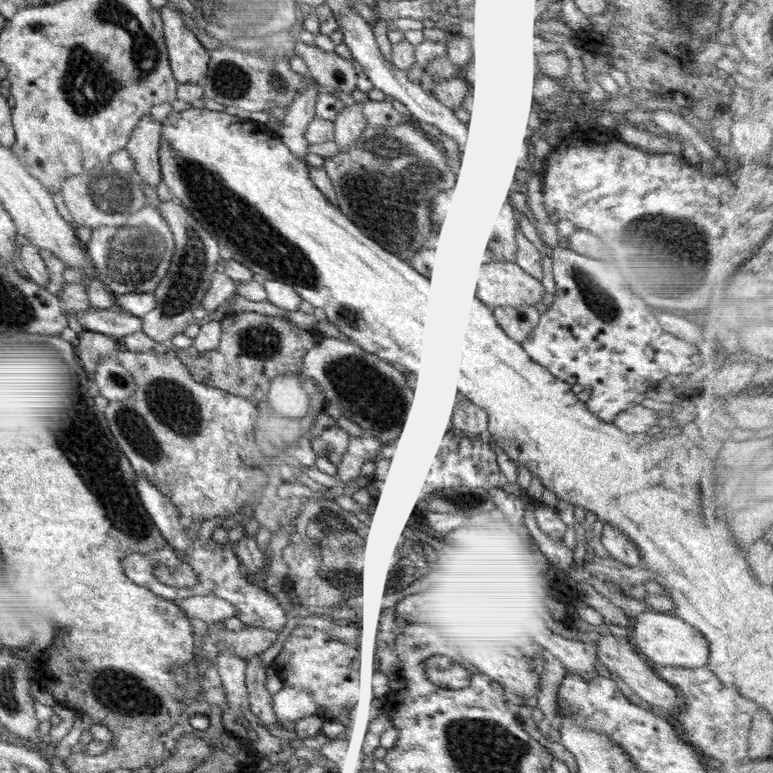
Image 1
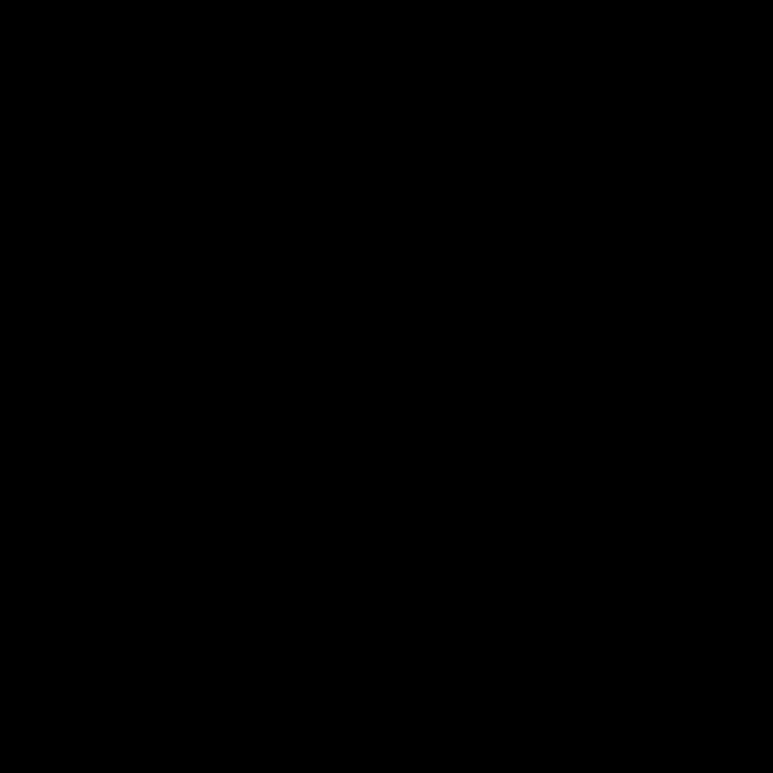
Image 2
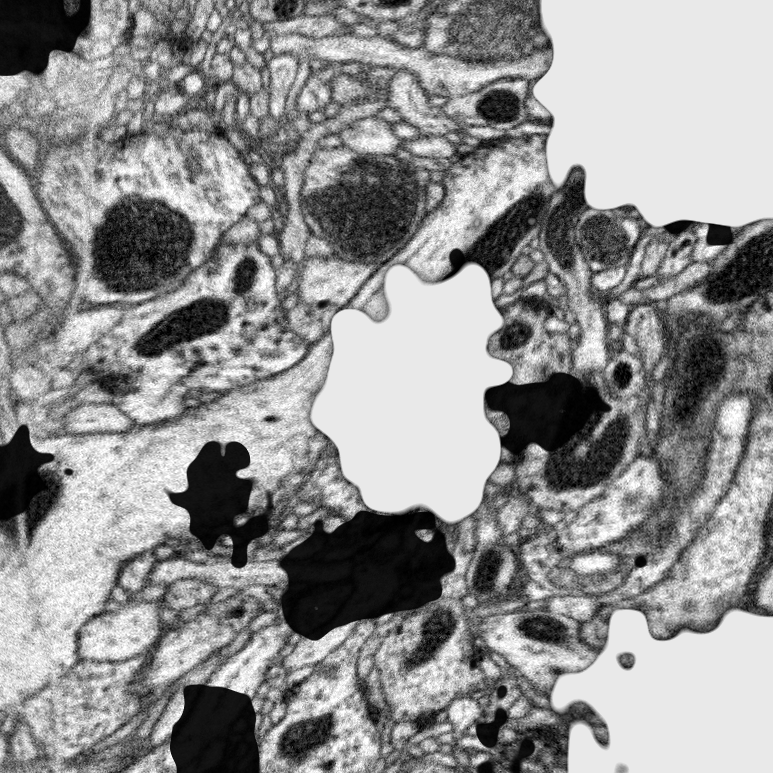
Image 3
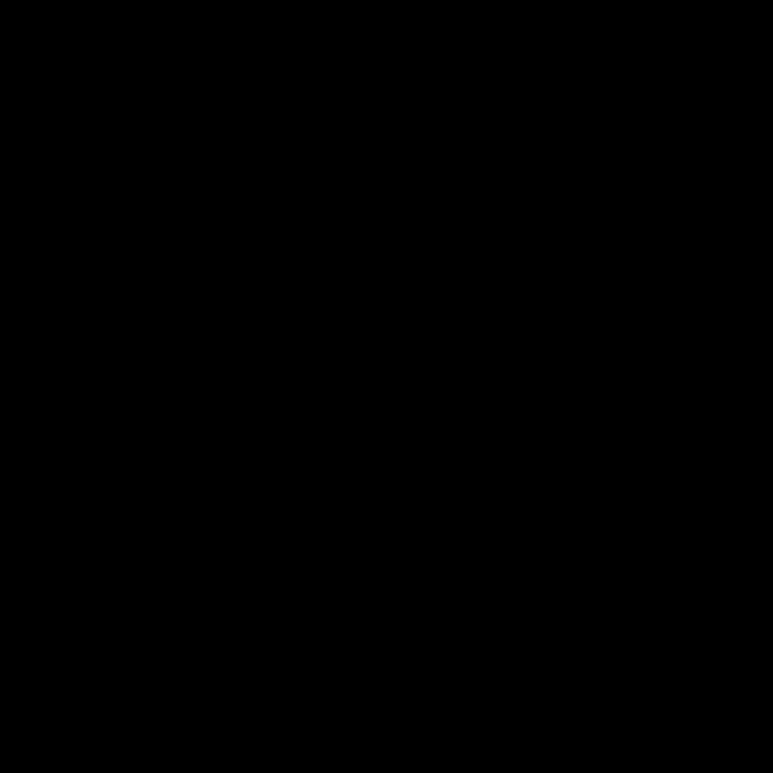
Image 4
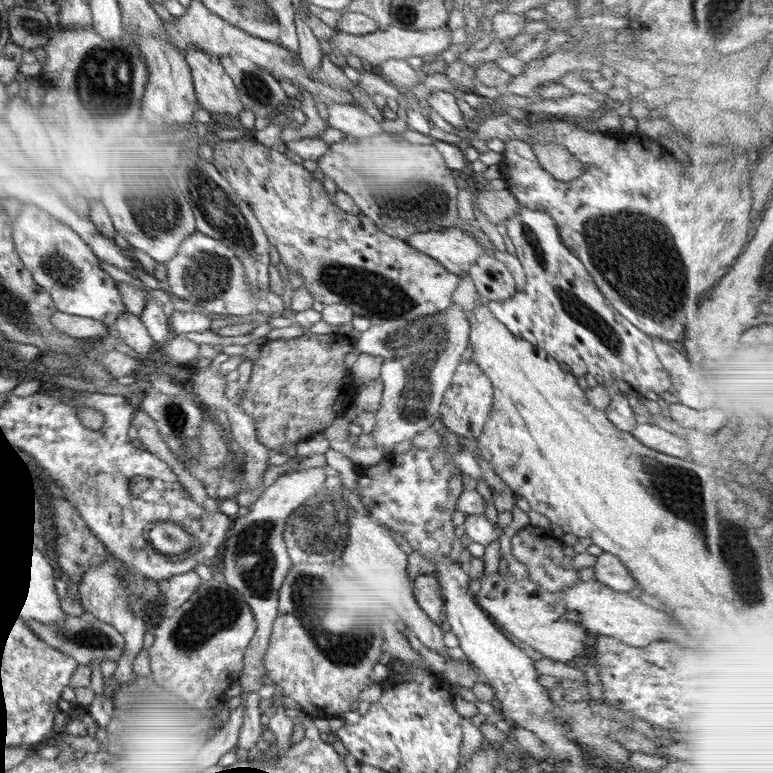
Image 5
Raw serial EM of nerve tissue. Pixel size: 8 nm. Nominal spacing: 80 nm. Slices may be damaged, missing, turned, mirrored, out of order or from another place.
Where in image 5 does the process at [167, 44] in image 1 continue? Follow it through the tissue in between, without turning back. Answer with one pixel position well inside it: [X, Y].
[212, 89]

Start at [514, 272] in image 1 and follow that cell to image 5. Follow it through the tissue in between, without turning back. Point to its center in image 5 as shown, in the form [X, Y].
[452, 249]

